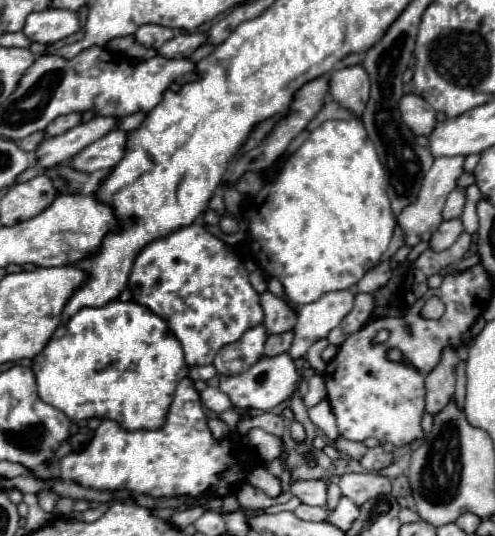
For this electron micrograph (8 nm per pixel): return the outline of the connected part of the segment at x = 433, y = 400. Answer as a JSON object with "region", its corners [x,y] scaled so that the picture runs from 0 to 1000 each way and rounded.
{"region":[[[901,649],[893,657],[889,679],[865,698],[861,705],[861,769],[881,772],[917,739],[917,716],[921,716],[921,683],[925,683],[925,660],[913,649]]]}

